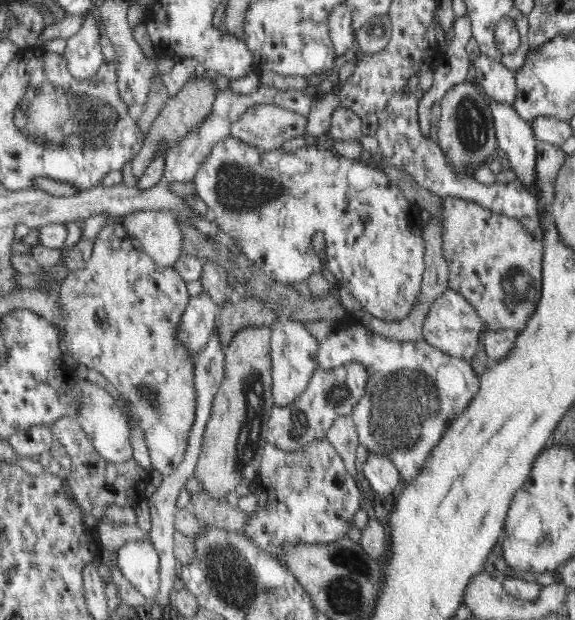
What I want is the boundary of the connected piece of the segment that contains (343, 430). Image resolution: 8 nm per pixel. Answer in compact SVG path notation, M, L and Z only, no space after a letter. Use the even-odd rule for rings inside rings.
M352 414L342 415L337 418L333 425L327 430L326 438L331 442L333 448L337 450L337 453L341 456L344 466L347 471L355 478L358 483L358 489L362 494L362 507L365 509L363 488L357 476L357 470L355 470L355 449L360 444L360 434L356 430L356 424Z

